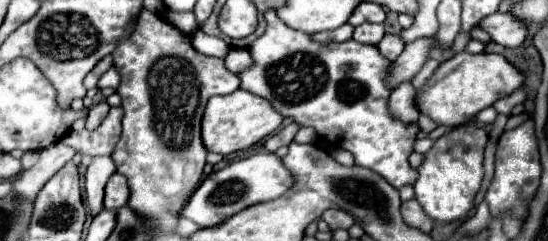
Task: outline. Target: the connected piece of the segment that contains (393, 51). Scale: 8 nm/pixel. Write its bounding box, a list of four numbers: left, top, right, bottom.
[377,34,405,62]

